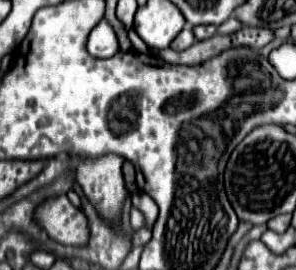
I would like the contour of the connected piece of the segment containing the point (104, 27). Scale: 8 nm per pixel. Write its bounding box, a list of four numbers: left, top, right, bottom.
[87,18,119,58]

